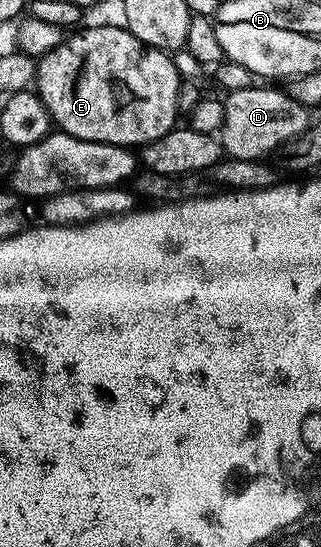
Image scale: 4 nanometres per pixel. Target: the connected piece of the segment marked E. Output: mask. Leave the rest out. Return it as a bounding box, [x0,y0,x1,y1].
[33,26,181,149]

